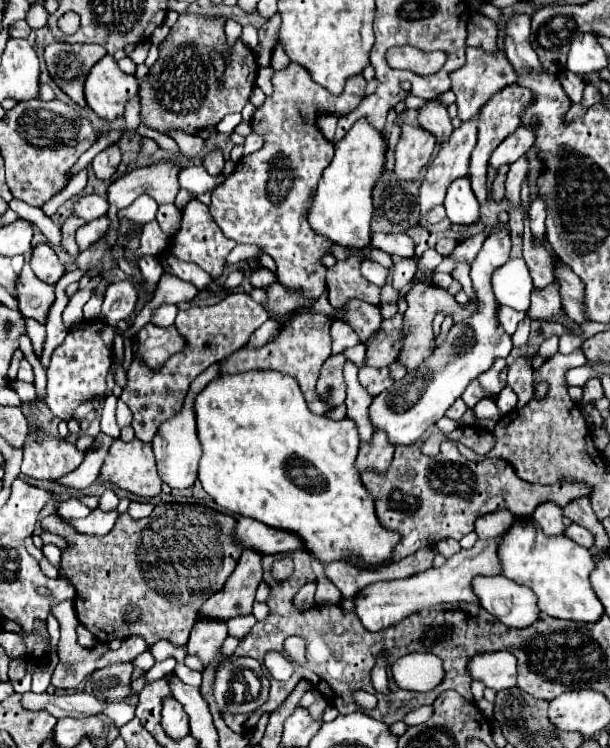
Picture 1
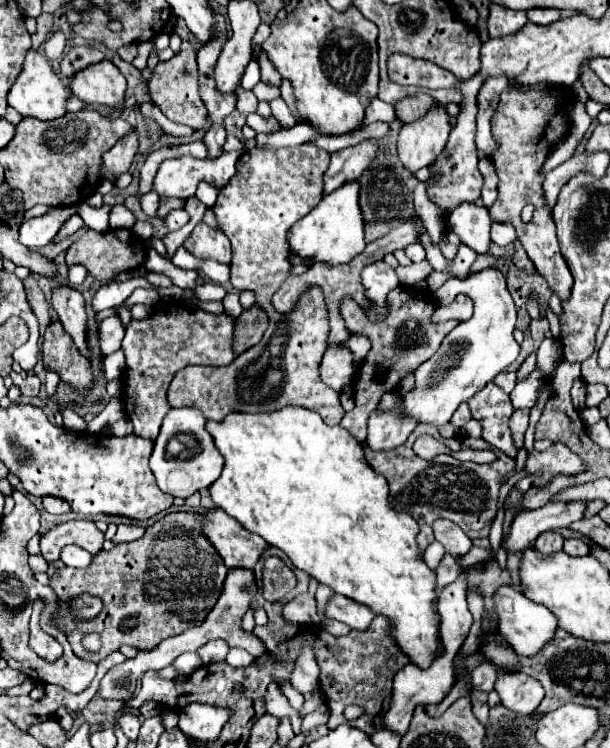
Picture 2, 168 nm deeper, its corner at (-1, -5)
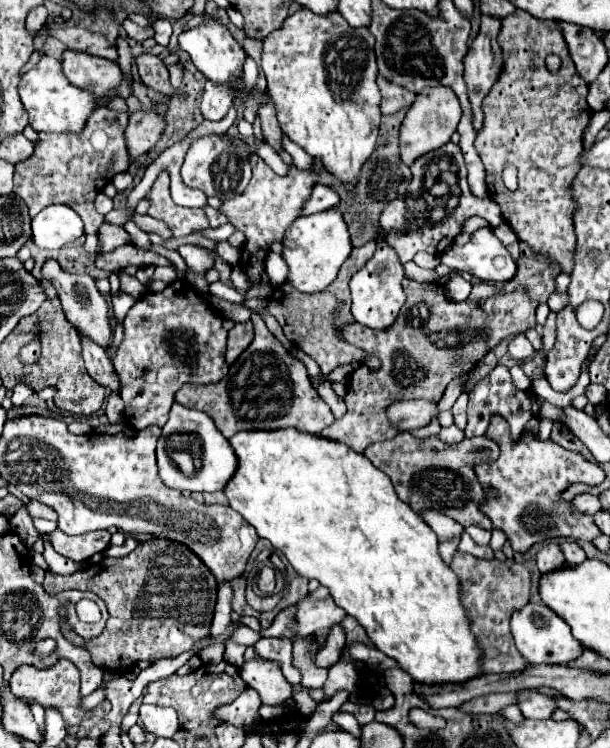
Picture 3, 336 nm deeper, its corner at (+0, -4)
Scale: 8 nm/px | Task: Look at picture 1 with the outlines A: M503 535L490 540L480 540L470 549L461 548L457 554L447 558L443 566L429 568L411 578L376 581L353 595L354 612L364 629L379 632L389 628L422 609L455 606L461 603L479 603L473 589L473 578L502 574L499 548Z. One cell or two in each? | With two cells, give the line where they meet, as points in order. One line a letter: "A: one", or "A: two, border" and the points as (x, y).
A: one

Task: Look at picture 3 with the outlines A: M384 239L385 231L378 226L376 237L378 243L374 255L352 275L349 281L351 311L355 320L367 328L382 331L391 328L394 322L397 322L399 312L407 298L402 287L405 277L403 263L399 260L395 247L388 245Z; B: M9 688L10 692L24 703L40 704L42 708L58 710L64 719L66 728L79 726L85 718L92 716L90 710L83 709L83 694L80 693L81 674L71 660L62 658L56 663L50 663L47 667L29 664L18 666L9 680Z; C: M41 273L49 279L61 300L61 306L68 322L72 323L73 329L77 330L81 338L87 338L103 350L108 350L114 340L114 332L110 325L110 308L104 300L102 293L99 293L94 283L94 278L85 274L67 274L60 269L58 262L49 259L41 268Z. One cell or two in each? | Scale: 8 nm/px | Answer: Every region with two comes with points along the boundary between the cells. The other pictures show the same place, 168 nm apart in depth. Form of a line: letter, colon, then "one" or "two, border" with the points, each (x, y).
A: one
B: one
C: one

